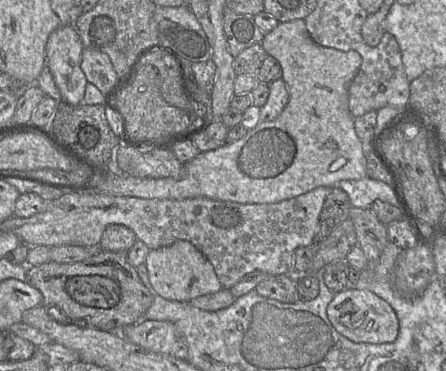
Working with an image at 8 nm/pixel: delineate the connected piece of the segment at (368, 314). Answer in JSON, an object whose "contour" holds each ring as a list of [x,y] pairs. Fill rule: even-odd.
{"contour":[[[345,289],[335,293],[327,306],[327,316],[333,327],[355,343],[391,343],[399,332],[399,321],[393,308],[381,297],[359,289]]]}

